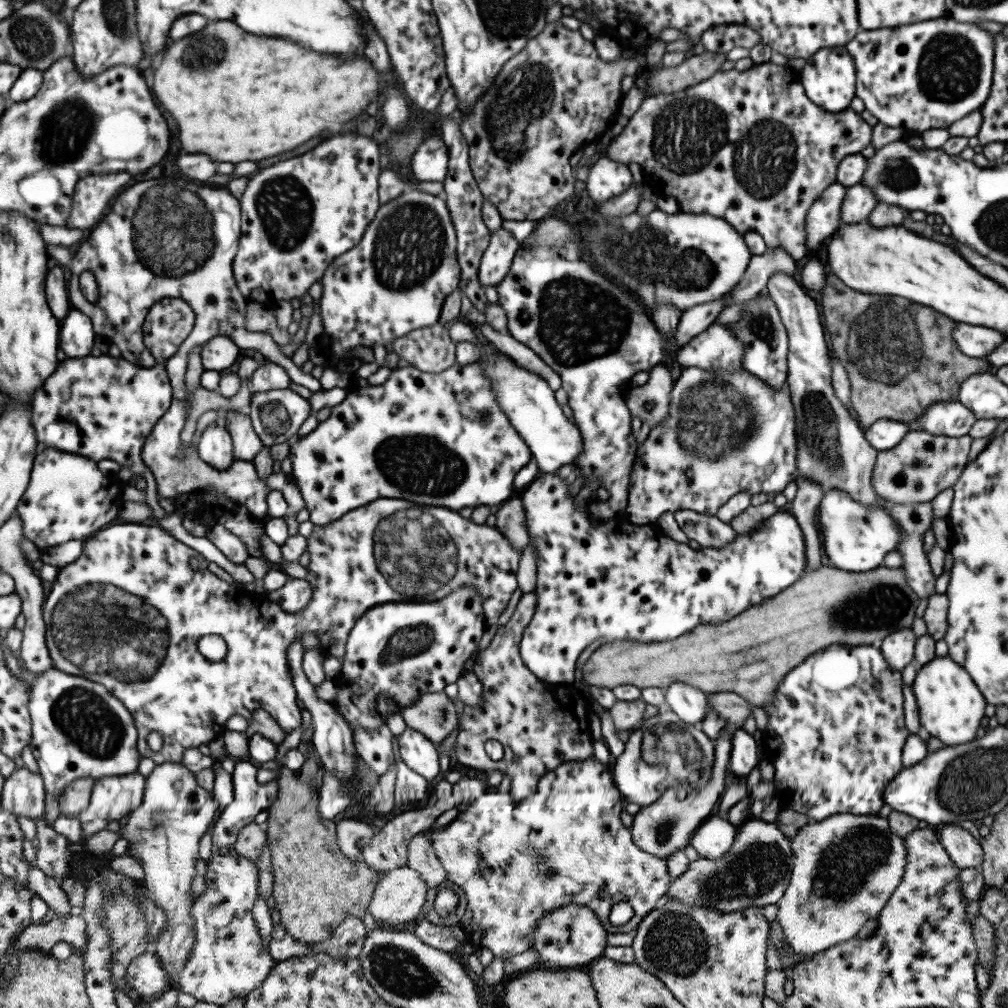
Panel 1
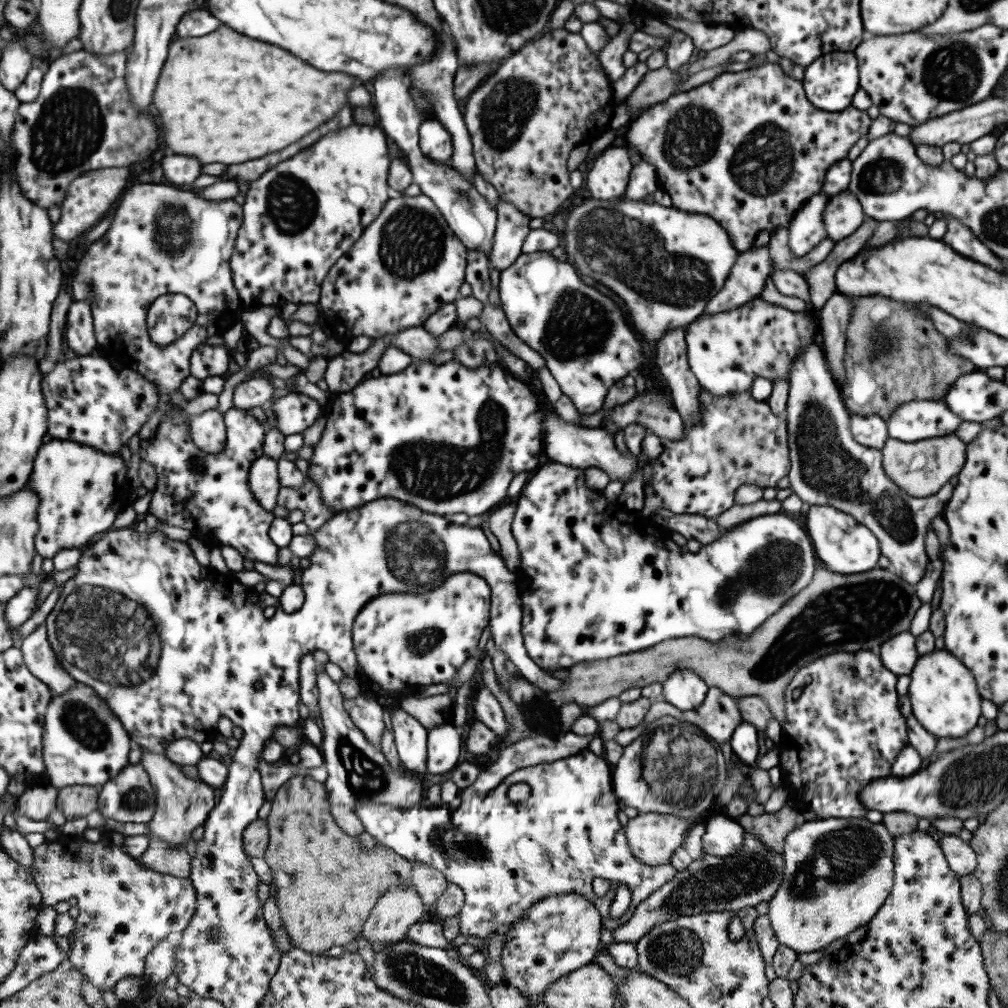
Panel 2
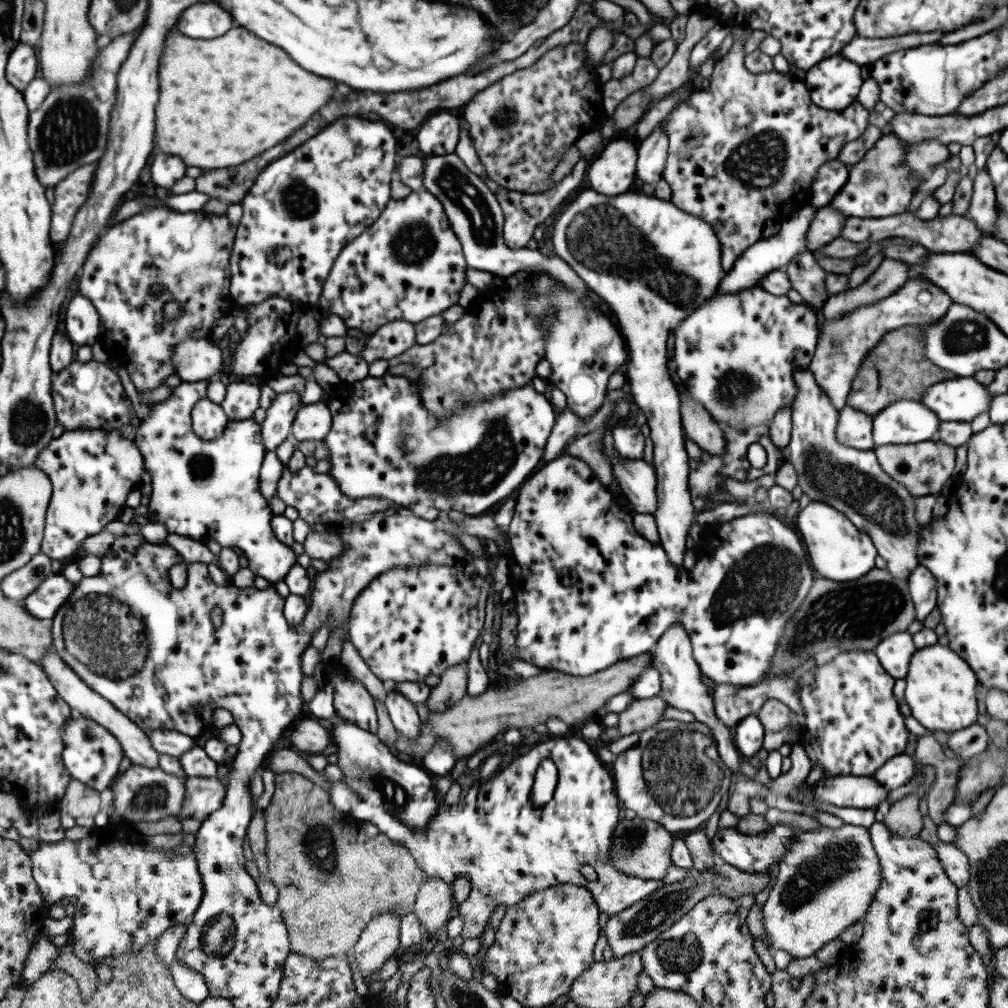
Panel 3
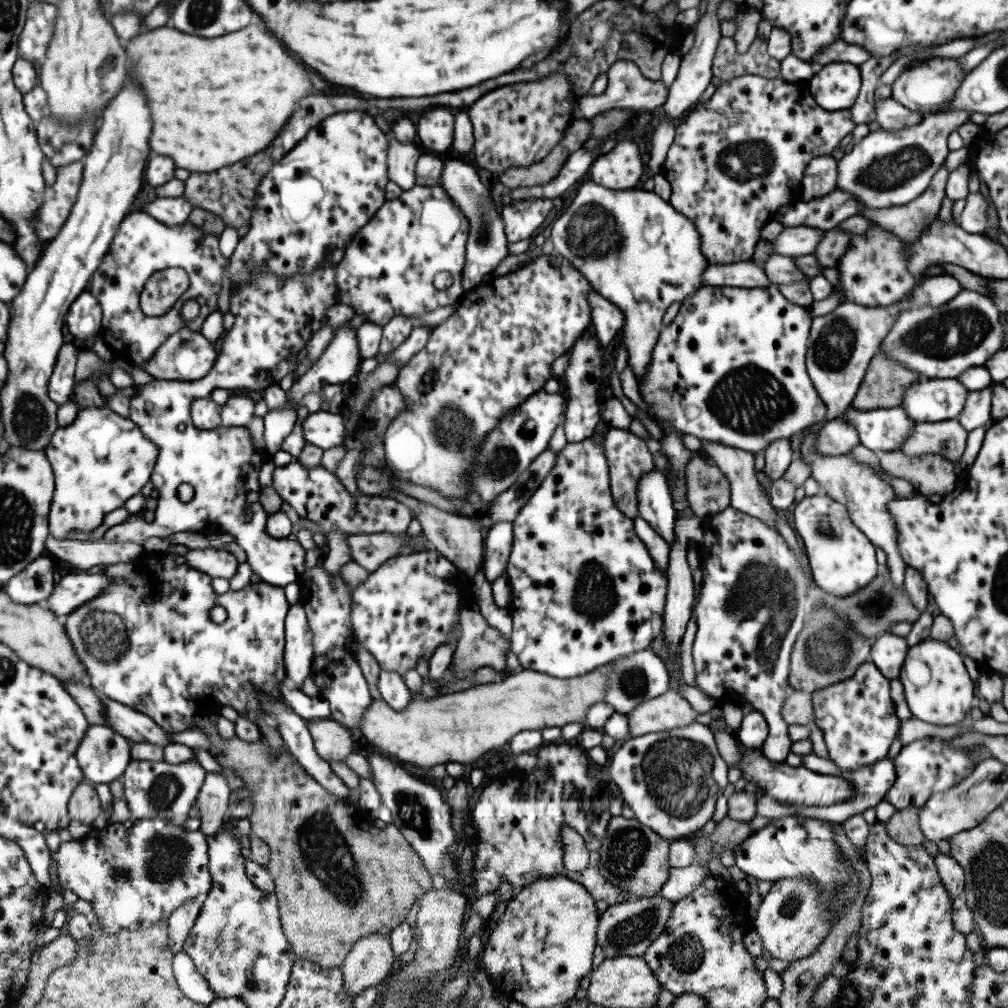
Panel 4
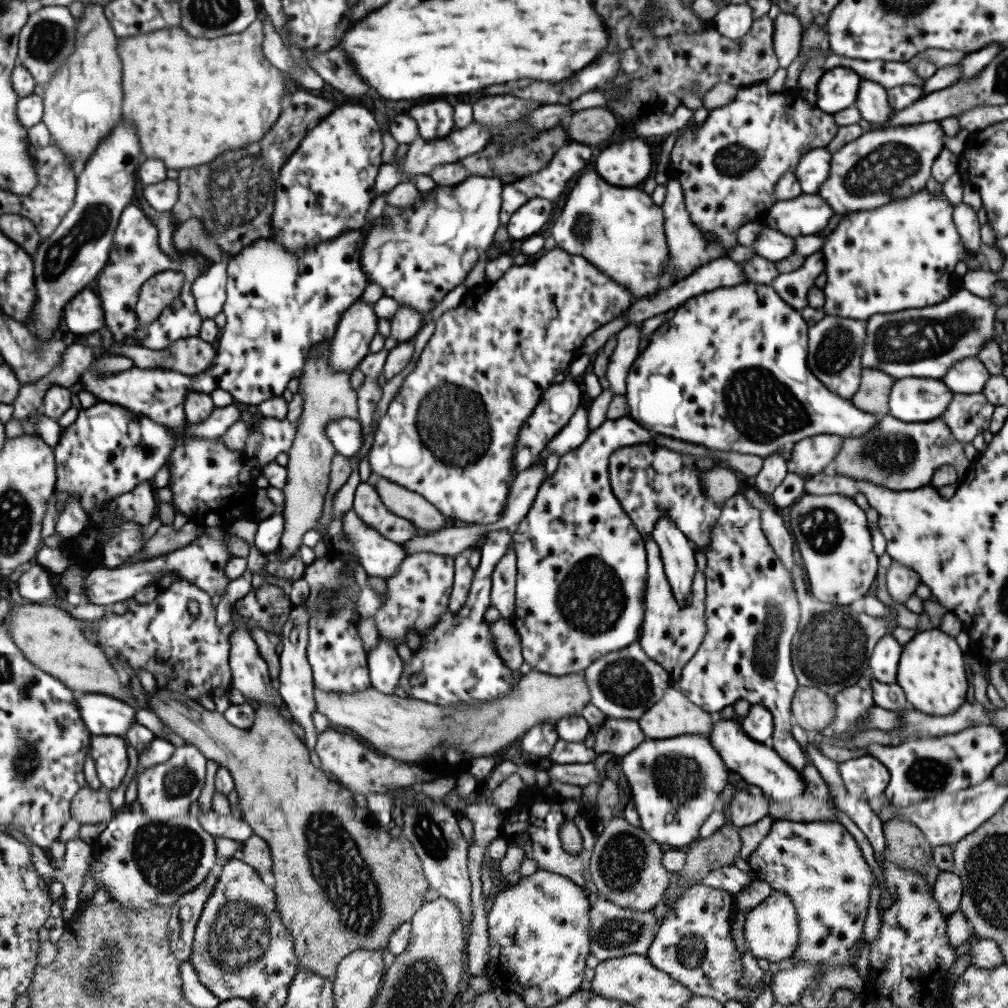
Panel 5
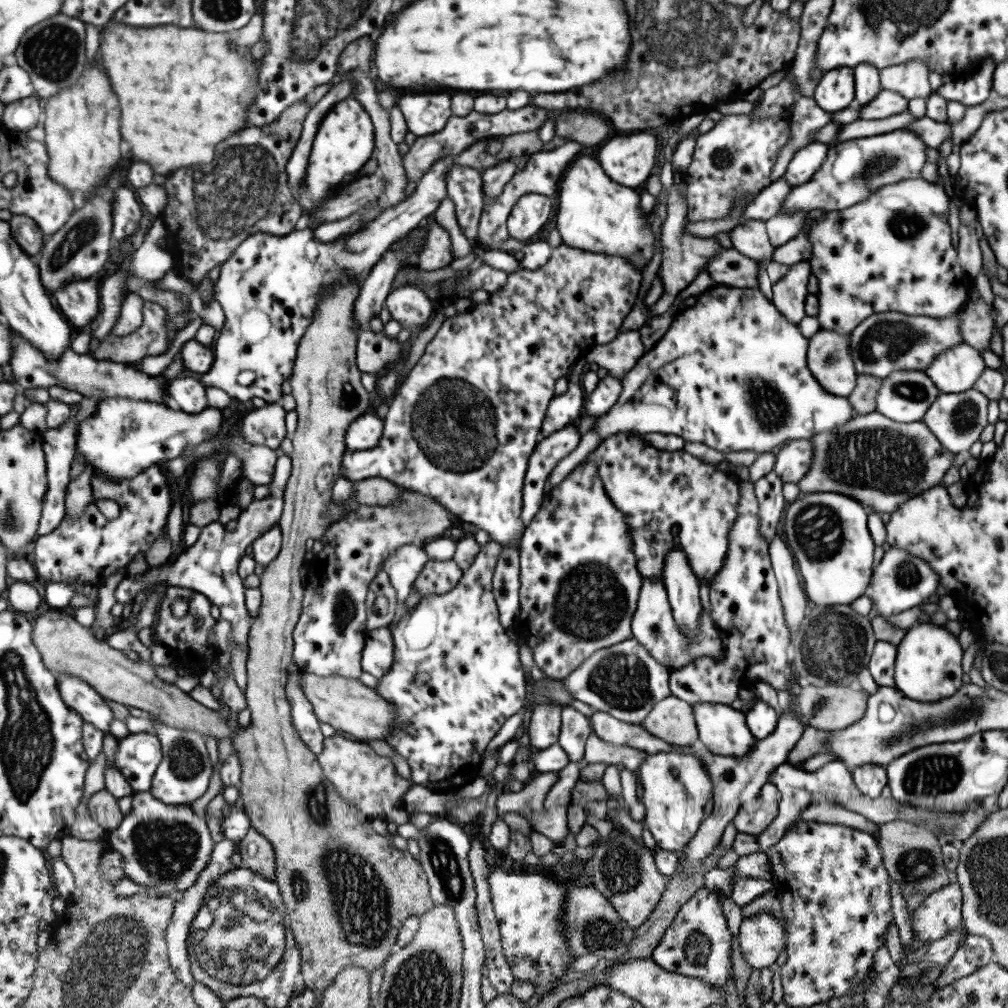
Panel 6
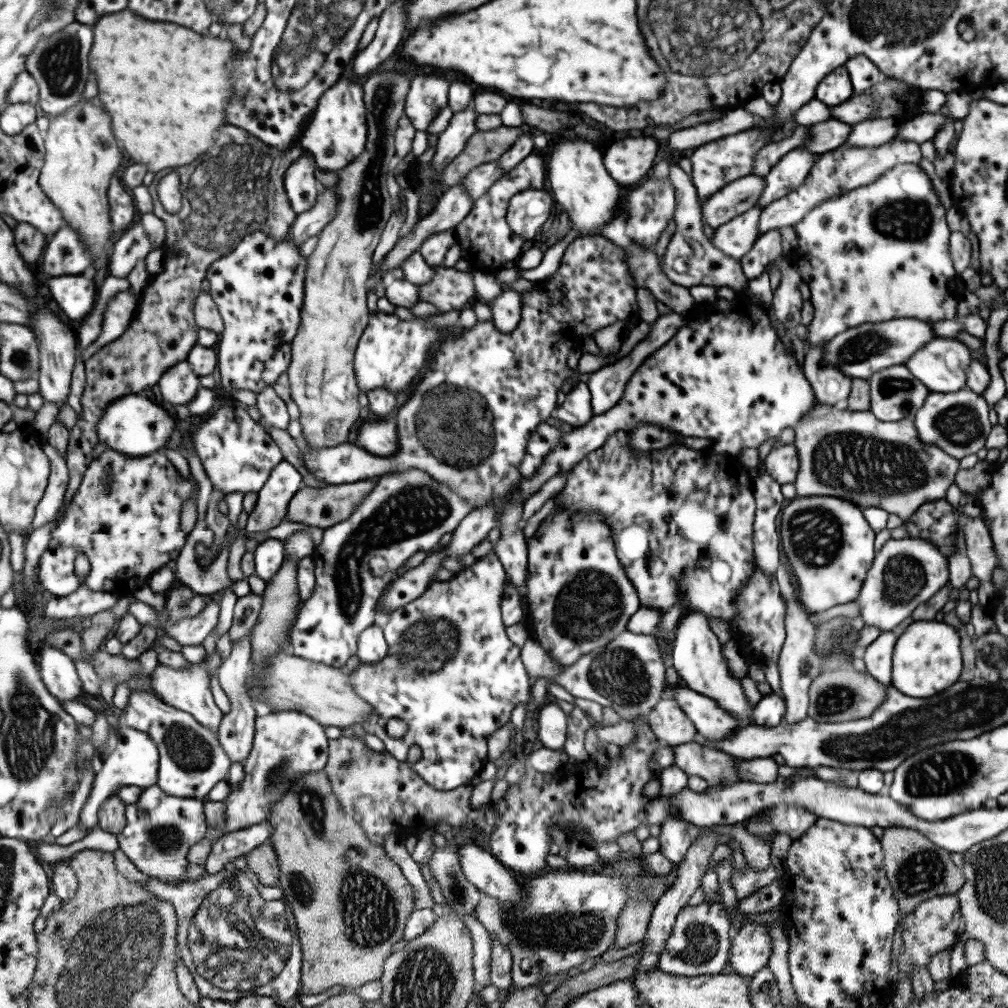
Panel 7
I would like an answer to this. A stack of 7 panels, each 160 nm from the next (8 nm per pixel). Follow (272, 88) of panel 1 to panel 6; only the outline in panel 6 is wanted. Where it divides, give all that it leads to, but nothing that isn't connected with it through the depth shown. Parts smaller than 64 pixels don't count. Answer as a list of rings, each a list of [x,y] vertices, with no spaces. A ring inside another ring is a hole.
[[[255,13],[243,28],[229,32],[205,32],[199,28],[183,27],[175,25],[161,26],[125,26],[123,22],[110,22],[104,25],[105,37],[98,46],[100,62],[103,62],[107,74],[111,74],[111,86],[115,86],[115,94],[119,94],[119,102],[123,102],[123,140],[129,142],[129,150],[135,160],[143,160],[151,164],[155,174],[165,174],[169,170],[177,170],[179,166],[189,166],[189,164],[203,164],[211,162],[215,146],[231,136],[235,130],[239,130],[245,124],[246,112],[254,103],[255,93],[258,89],[258,61],[250,56],[249,48],[259,41],[262,36],[262,15]]]

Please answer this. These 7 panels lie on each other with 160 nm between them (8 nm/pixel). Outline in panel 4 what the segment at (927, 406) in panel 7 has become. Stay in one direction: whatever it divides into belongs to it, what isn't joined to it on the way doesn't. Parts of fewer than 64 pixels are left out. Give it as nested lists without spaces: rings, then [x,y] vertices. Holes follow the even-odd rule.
[[[987,385],[981,390],[968,391],[963,408],[955,419],[968,432],[977,426],[983,426],[990,420],[990,398],[992,388]]]

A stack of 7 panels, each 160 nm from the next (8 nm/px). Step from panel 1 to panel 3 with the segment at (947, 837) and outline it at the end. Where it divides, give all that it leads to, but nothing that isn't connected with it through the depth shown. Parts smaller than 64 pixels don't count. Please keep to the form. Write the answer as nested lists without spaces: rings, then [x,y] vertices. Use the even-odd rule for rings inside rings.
[[[938,841],[934,847],[947,878],[957,887],[965,886],[970,877],[968,858],[952,843]]]

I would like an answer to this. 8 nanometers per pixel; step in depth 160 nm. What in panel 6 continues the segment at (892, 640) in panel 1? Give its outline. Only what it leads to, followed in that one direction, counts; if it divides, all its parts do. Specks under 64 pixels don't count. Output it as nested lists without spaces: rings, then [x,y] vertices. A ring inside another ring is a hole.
[[[877,640],[873,644],[866,670],[878,687],[894,687],[894,659],[896,648],[889,642]]]

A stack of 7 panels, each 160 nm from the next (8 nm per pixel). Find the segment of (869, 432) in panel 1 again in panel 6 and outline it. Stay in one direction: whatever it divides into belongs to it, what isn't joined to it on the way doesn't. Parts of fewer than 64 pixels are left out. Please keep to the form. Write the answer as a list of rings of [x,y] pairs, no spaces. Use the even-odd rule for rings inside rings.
[[[794,439],[775,451],[776,459],[773,472],[782,482],[799,482],[810,469],[813,456],[813,445],[809,439]]]

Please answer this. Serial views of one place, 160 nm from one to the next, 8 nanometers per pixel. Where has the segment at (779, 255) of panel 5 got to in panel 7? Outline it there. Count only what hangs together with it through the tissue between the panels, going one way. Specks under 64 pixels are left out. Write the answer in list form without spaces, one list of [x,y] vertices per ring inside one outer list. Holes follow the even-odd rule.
[[[751,208],[731,218],[717,229],[713,230],[712,245],[723,254],[738,260],[747,254],[751,245],[758,238],[757,220],[760,209]]]

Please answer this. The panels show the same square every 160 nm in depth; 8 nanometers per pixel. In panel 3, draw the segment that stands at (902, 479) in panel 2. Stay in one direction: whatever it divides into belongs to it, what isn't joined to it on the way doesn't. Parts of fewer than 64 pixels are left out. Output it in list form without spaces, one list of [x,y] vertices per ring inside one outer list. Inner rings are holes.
[[[927,440],[915,445],[885,445],[872,449],[881,470],[895,482],[903,485],[914,497],[939,494],[946,480],[951,478],[955,449],[940,442]]]

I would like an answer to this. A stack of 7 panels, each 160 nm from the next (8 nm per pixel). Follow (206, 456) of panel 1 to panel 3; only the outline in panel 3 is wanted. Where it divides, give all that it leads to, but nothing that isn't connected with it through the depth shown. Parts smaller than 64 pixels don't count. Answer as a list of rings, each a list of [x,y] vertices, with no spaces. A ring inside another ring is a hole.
[[[207,398],[196,401],[190,410],[192,431],[203,441],[218,438],[228,422],[222,408]]]

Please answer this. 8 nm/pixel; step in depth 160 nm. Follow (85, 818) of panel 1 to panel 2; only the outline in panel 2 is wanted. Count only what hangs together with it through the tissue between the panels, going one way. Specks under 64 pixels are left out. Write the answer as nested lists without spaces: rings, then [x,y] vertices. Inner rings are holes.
[[[140,764],[126,766],[115,778],[100,786],[96,809],[103,818],[117,822],[147,822],[155,810],[154,795],[144,768]]]

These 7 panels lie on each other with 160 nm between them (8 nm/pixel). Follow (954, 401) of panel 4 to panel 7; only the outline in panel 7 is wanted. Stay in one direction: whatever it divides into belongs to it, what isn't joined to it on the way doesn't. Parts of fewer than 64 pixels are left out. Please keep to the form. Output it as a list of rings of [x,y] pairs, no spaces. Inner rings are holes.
[[[905,365],[888,366],[866,379],[869,385],[869,412],[883,422],[912,419],[929,390]]]

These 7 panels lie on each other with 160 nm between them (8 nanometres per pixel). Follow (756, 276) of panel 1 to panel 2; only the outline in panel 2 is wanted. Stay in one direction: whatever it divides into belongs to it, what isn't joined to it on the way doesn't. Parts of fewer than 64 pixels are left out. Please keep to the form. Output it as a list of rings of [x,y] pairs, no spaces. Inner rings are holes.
[[[777,229],[770,234],[768,242],[768,257],[770,260],[770,274],[776,270],[792,270],[797,274],[803,274],[810,266],[821,262],[833,248],[833,241],[825,238],[815,245],[807,254],[795,256],[787,244],[787,233]]]

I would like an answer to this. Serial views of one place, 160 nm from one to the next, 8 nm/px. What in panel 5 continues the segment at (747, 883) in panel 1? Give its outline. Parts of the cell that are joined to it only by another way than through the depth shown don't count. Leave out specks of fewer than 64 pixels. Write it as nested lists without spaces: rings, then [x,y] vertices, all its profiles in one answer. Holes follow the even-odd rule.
[[[590,896],[589,918],[589,954],[599,961],[622,957],[630,954],[644,955],[659,925],[651,910],[636,911],[624,909],[602,897]]]

